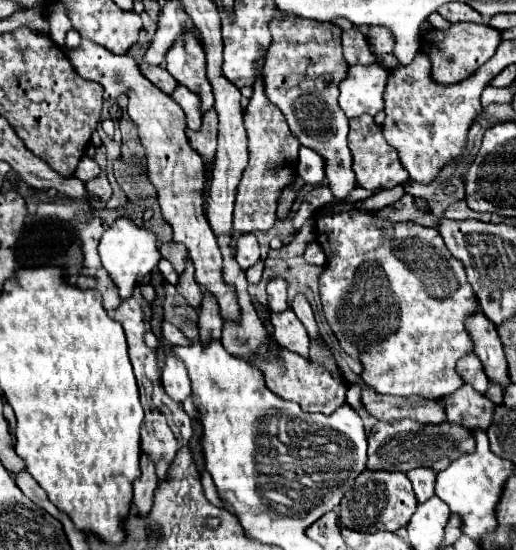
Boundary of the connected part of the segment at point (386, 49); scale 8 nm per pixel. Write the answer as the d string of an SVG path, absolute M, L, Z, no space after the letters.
M370 27L370 49L376 59L382 61L386 67L398 67L394 65L394 57L390 57L390 45L394 43L390 41L390 33L386 33L386 29Z

